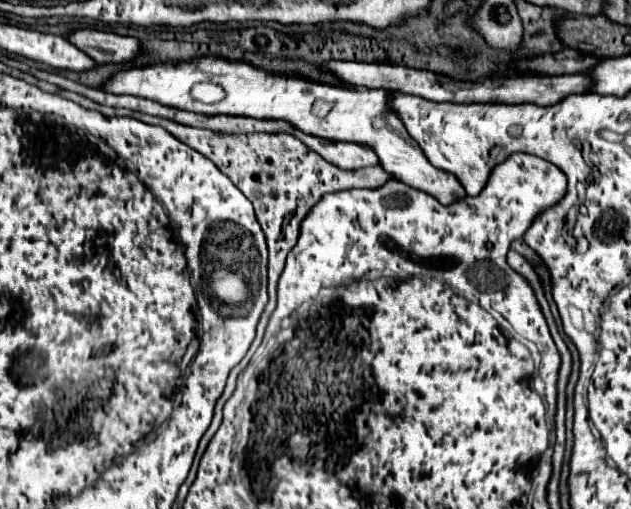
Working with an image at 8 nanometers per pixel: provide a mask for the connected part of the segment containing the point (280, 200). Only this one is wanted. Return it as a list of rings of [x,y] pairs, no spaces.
[[[19,73],[17,77],[37,85],[43,91],[51,91],[51,93],[57,93],[61,97],[67,97],[67,99],[71,99],[71,101],[87,107],[87,109],[101,111],[107,117],[115,117],[115,115],[123,117],[125,115],[125,117],[133,117],[133,119],[139,119],[143,123],[151,123],[151,125],[159,125],[159,127],[167,129],[181,143],[189,145],[191,149],[195,149],[201,155],[205,155],[207,159],[211,159],[235,183],[235,187],[241,189],[241,193],[255,207],[255,215],[257,215],[257,221],[259,221],[259,225],[267,237],[267,243],[297,243],[303,219],[327,193],[337,193],[337,191],[345,191],[345,189],[361,189],[361,187],[379,189],[387,181],[393,181],[393,175],[387,173],[381,165],[351,169],[351,171],[339,169],[333,163],[325,161],[319,153],[311,151],[305,143],[301,143],[297,137],[293,137],[289,133],[217,133],[211,129],[197,129],[197,127],[181,125],[181,123],[171,121],[171,119],[151,117],[151,115],[129,111],[129,109],[103,107],[103,105],[99,105],[99,103],[95,103],[83,95],[63,91],[63,89],[59,89],[47,81],[39,81],[37,77],[27,75],[27,73]]]

